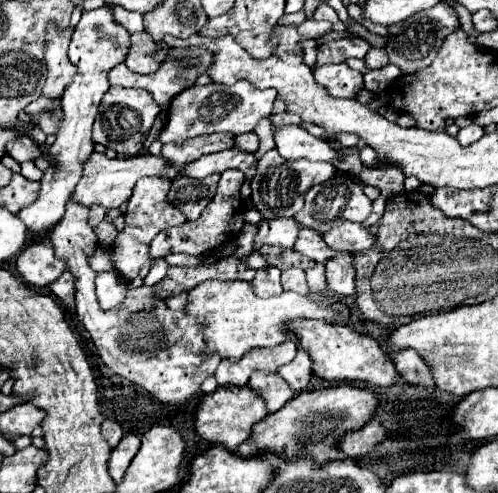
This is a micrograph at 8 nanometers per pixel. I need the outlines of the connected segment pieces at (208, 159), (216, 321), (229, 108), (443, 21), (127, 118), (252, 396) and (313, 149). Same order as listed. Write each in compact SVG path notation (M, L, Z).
M233 146L229 150L223 150L223 152L217 152L217 154L207 154L207 156L201 156L199 160L195 160L195 162L189 162L185 176L201 180L201 178L207 178L209 174L237 168L247 176L247 182L251 182L251 178L255 176L257 162L259 160L255 158L255 154Z
M207 280L195 286L189 292L185 312L205 326L203 328L207 344L205 352L219 354L223 360L231 362L243 358L243 354L253 348L273 348L283 340L291 338L293 334L285 330L285 324L297 318L317 318L325 322L337 322L339 318L339 312L335 308L311 302L307 296L299 296L295 292L259 298L257 294L253 294L253 286L247 282L219 282L219 280Z
M239 80L235 86L215 86L209 82L207 86L191 86L183 90L169 106L169 120L159 140L167 142L185 142L187 138L201 136L201 134L215 134L215 132L231 132L231 134L245 134L253 132L257 122L265 116L271 116L271 108L275 102L277 92L273 88L259 90L251 86L247 80Z
M439 2L433 8L429 8L425 12L419 12L415 16L407 18L405 22L395 24L395 30L393 30L393 26L389 26L387 48L393 54L393 56L389 56L389 62L395 64L401 70L401 74L413 74L415 70L419 70L423 66L429 66L433 62L435 54L439 52L439 46L443 44L443 38L447 34L459 30L459 28L461 28L459 14L447 2Z
M111 86L99 104L99 114L93 124L93 142L111 148L117 154L137 156L157 114L159 114L159 106L155 104L155 100L147 90Z
M249 386L243 388L217 388L211 394L205 394L195 408L195 432L209 444L225 446L227 450L235 450L241 442L251 436L253 424L265 418L269 412L263 404L263 398L257 396Z
M285 126L281 130L275 130L273 138L283 158L289 158L289 160L307 158L311 162L339 160L339 152L327 140L311 136L301 126Z

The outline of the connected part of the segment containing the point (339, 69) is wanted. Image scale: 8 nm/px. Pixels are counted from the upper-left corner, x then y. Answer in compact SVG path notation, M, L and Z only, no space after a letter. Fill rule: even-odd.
M327 64L327 66L319 66L313 70L313 76L315 80L327 88L327 92L333 96L333 98L355 98L359 94L359 90L363 90L363 74L357 72L357 70L351 70L347 64Z

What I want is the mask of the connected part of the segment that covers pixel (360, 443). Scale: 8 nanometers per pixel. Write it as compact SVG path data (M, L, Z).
M371 418L361 430L357 432L347 432L341 438L339 450L343 450L349 458L361 458L365 454L369 454L373 450L375 444L383 442L387 438L387 432L383 428L383 424L379 424L377 418Z

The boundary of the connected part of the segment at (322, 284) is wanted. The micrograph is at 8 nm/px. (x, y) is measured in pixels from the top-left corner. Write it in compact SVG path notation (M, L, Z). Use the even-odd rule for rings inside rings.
M315 264L315 268L307 270L307 286L311 292L323 294L327 292L327 282L325 282L325 266L323 264Z

